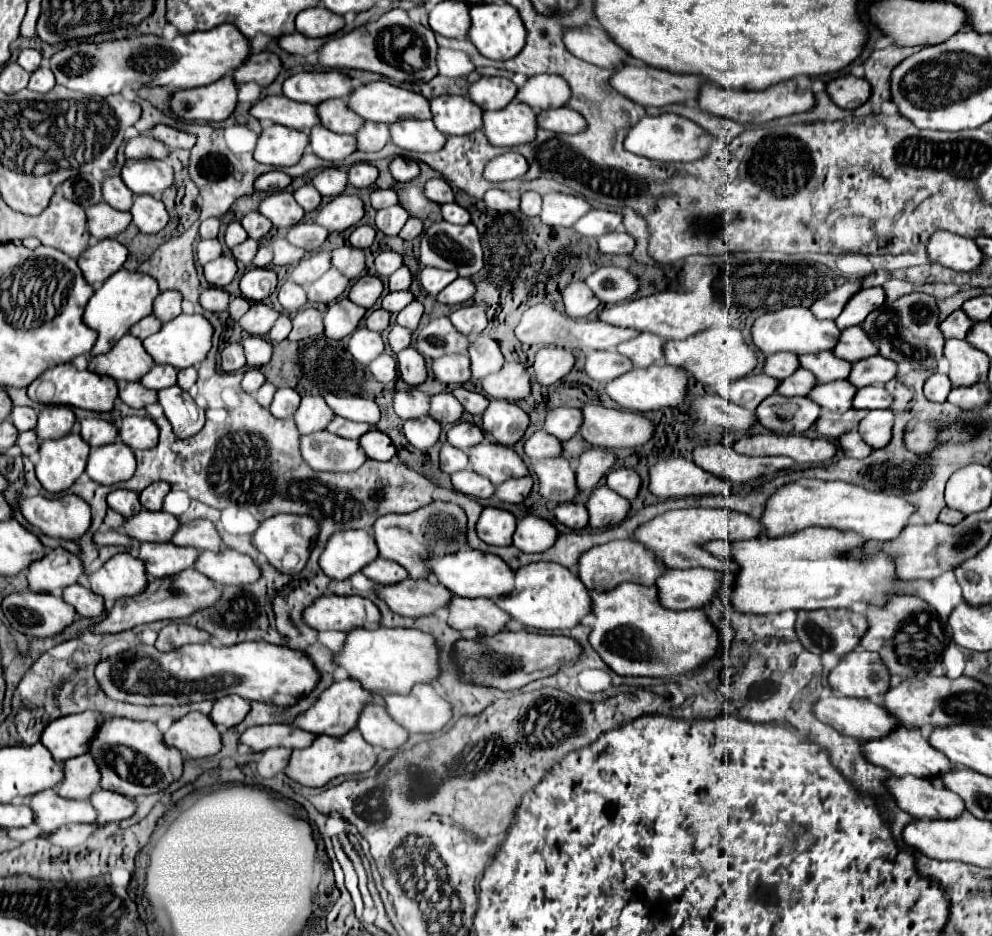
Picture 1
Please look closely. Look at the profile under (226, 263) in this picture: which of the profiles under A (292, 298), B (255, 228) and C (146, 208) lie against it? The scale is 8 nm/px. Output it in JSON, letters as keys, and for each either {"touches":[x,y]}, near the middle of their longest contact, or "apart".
{"A":"apart","B":"apart","C":"apart"}

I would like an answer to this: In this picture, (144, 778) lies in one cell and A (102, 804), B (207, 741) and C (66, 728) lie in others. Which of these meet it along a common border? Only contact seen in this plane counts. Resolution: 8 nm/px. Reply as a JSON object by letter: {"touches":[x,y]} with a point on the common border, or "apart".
{"A":{"touches":[118,793]},"B":{"touches":[169,745]},"C":{"touches":[94,734]}}

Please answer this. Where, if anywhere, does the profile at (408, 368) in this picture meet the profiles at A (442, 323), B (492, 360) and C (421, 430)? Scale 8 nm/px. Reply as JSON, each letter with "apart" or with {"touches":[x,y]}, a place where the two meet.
{"A":{"touches":[418,351]},"B":"apart","C":"apart"}

